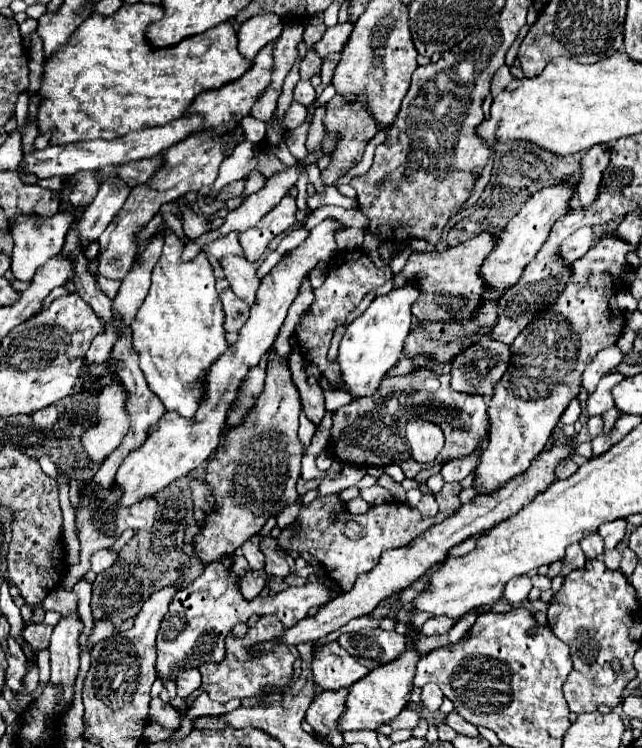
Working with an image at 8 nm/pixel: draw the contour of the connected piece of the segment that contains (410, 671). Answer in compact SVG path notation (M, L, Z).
M407 650L407 654L401 654L399 658L395 658L395 662L389 662L387 666L377 666L373 672L369 672L359 682L355 682L355 686L349 686L347 710L339 718L339 728L343 732L377 730L381 724L391 722L409 702L419 660L421 658L419 658L419 654L415 654L415 650Z

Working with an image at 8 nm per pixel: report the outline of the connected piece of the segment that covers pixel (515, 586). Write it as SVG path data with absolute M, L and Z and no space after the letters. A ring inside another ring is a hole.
M515 576L511 578L507 584L505 584L505 600L513 606L519 606L527 600L529 596L529 590L531 590L531 580L529 576Z

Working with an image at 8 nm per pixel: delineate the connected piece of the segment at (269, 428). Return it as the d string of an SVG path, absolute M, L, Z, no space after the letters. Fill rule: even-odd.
M277 354L271 356L267 366L265 390L259 396L255 410L247 420L229 430L225 452L217 450L207 466L205 482L213 486L217 510L207 518L195 542L195 552L203 562L221 560L237 550L249 536L257 534L269 516L275 516L285 506L297 500L295 484L301 476L303 446L297 438L301 400L297 386L291 380L287 360Z

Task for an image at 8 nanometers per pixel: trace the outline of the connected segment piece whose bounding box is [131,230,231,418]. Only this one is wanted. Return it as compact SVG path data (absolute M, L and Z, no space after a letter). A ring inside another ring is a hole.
M167 230L167 240L163 246L161 260L153 268L153 284L151 290L139 308L137 316L131 322L131 332L133 332L133 348L139 354L139 366L147 378L147 384L151 392L155 392L161 402L165 404L167 410L177 412L187 418L195 418L195 412L203 400L205 394L205 372L207 368L221 358L231 344L225 338L225 326L223 326L223 306L219 302L219 296L215 292L215 276L213 268L207 260L205 254L199 254L191 262L183 262L181 252L183 252L183 242Z

